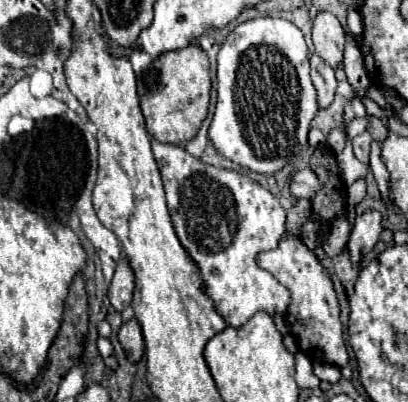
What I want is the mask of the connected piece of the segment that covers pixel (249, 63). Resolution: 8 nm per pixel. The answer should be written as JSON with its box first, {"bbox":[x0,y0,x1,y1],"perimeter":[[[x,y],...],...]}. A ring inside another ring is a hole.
{"bbox":[209,17,319,175],"perimeter":[[[259,17],[237,25],[217,55],[217,107],[209,125],[209,141],[225,159],[243,169],[275,175],[307,149],[307,133],[319,111],[317,91],[309,77],[309,51],[303,33],[289,21]]]}

